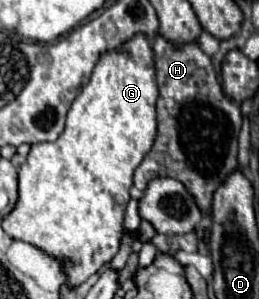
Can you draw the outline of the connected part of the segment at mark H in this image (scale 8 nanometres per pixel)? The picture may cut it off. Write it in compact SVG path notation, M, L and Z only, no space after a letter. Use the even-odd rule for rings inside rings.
M157 37L153 45L155 67L157 67L157 83L159 83L159 99L157 99L157 139L151 151L145 155L141 165L135 171L135 187L145 189L145 185L159 177L169 175L185 185L185 189L195 197L195 203L203 213L211 213L211 197L223 181L235 173L237 169L237 137L241 129L241 111L221 89L217 75L213 71L211 59L199 49L197 43L173 47L163 37Z

